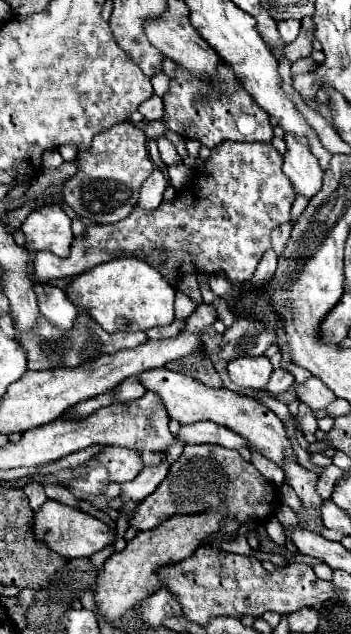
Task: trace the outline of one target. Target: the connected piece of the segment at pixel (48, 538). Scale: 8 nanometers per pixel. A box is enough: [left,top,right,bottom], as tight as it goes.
[34,499,116,559]

